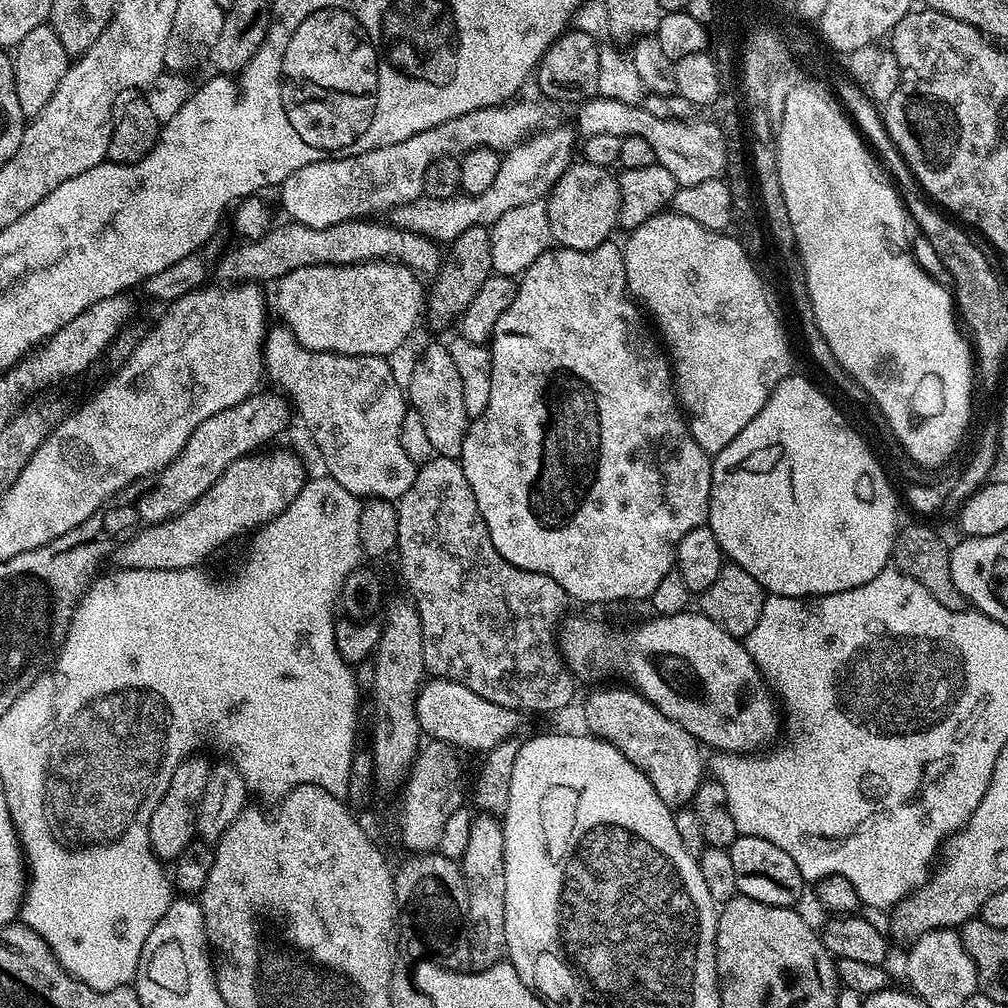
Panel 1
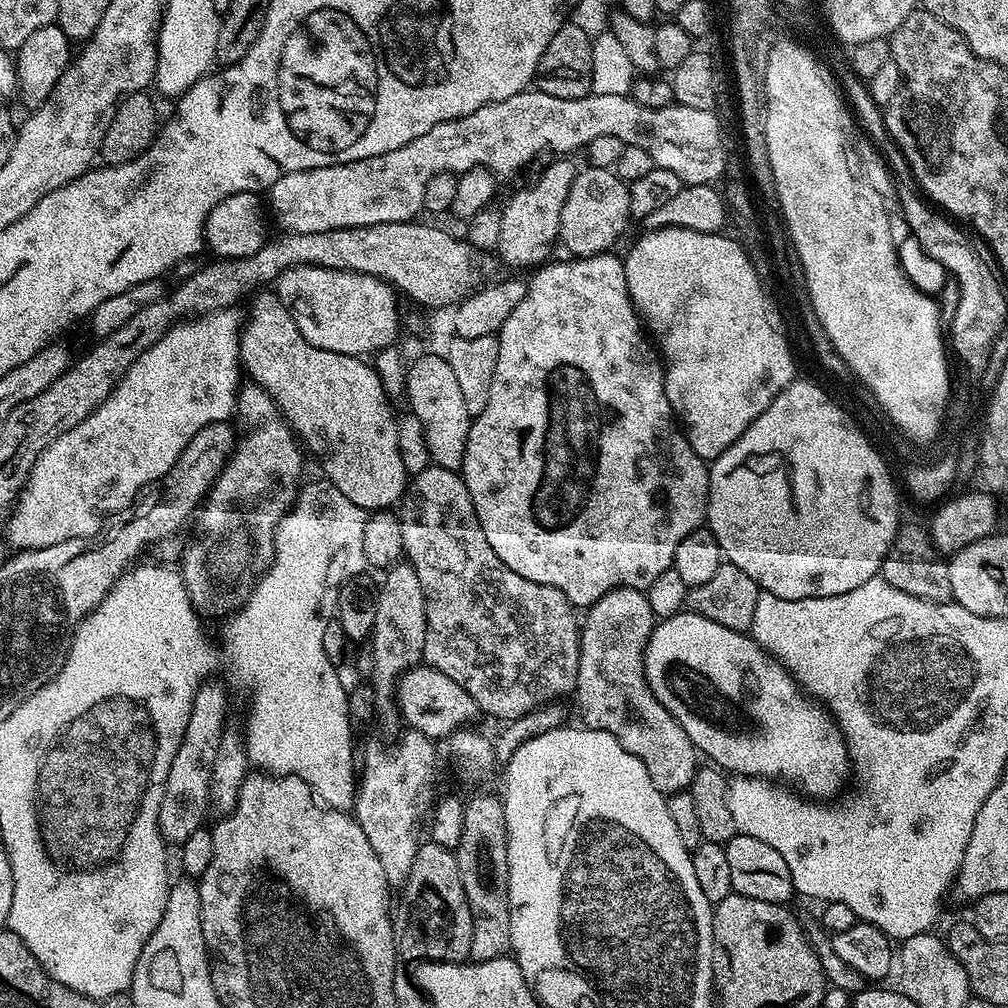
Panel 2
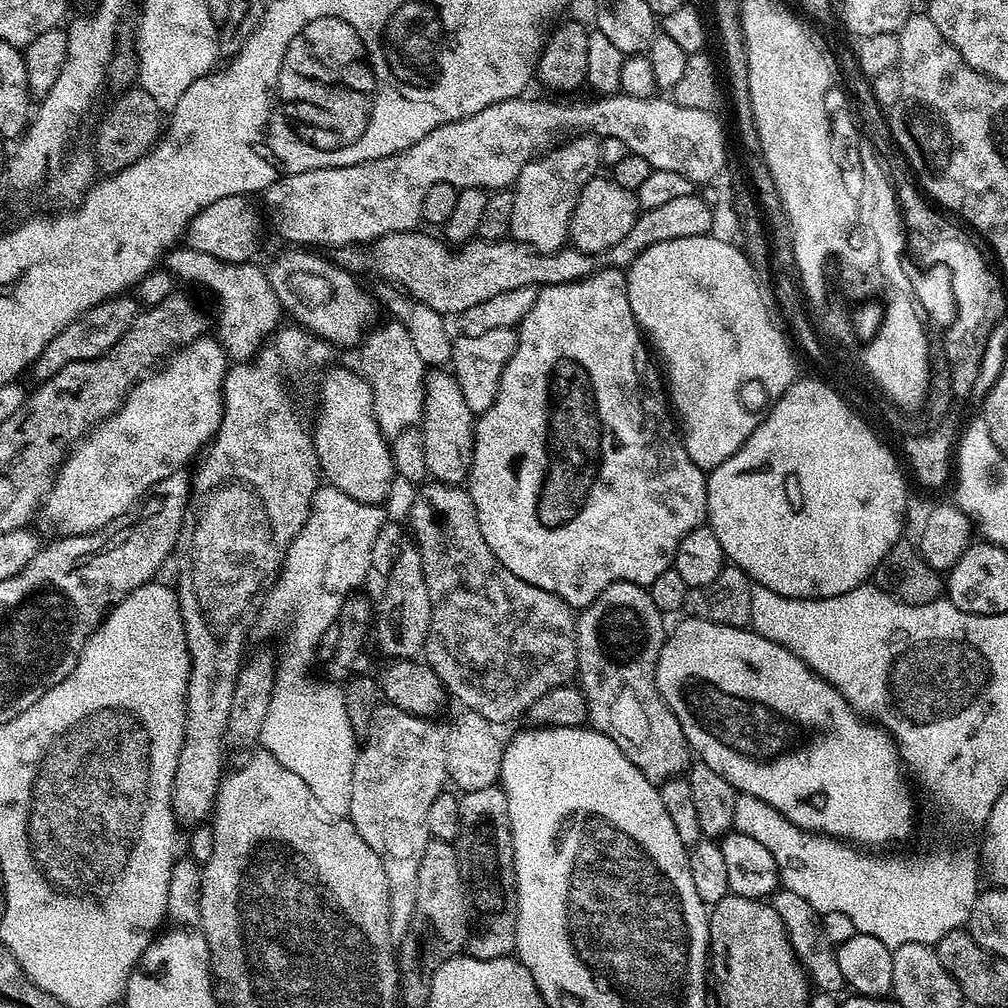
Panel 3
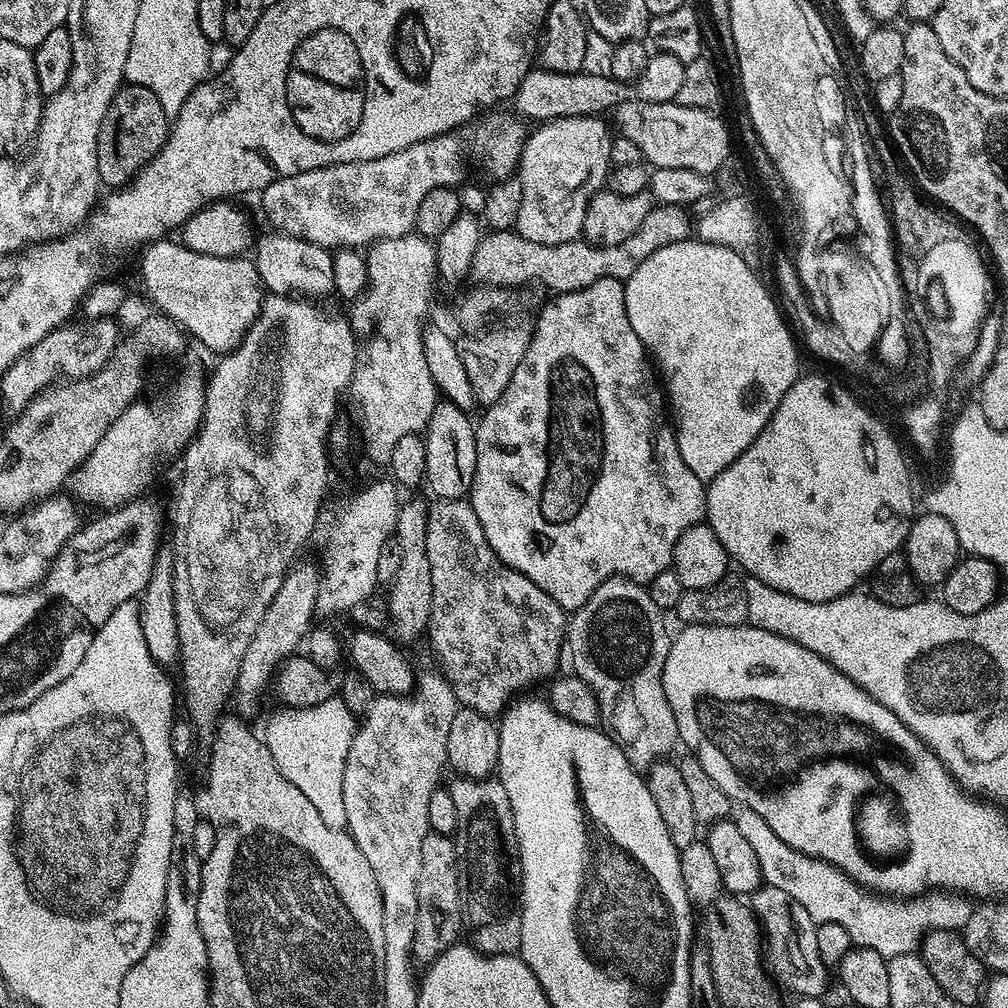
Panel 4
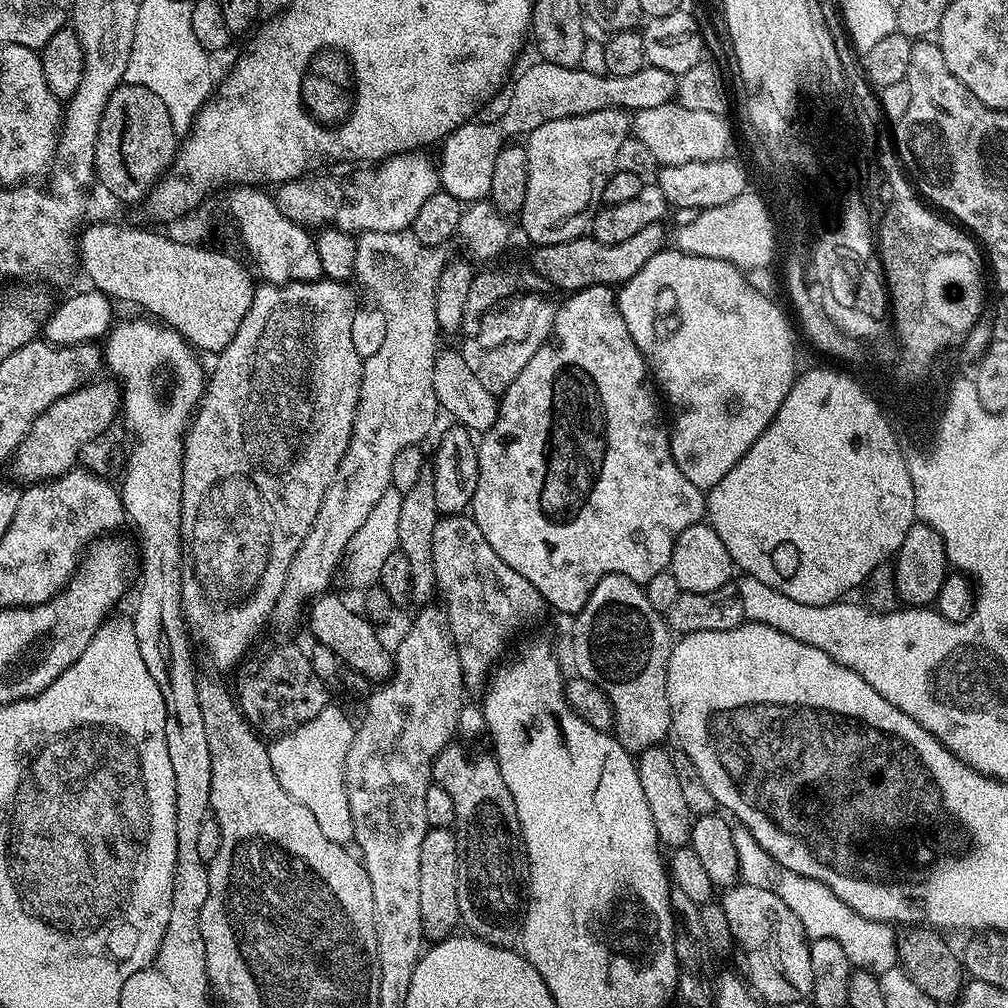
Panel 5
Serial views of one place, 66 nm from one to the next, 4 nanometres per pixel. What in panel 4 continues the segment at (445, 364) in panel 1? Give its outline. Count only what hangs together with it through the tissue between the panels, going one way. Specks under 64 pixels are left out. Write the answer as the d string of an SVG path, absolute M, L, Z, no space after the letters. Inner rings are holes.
M449 402L437 403L430 414L428 427L424 429L426 446L426 488L438 500L462 500L471 493L478 450L476 449L476 424L467 411Z

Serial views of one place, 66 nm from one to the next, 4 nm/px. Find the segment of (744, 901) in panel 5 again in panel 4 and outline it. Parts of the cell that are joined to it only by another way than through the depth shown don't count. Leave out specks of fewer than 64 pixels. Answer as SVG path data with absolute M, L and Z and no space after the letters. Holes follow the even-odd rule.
M764 884L751 893L750 907L753 916L760 921L762 940L766 945L766 968L774 977L775 983L785 993L793 992L793 997L823 997L828 988L830 968L824 964L818 952L815 937L817 925L806 914L802 902L794 902L786 890L778 890L778 886Z

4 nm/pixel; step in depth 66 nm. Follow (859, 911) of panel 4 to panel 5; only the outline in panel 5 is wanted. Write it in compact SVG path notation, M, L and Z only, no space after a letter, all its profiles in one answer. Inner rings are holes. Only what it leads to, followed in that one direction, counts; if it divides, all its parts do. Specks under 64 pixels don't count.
M747 830L733 831L735 849L738 850L738 866L740 880L750 886L762 886L762 890L770 890L794 910L804 927L809 941L820 938L836 939L849 956L849 962L860 970L877 974L890 970L898 960L898 932L891 924L883 924L881 920L867 920L862 914L853 912L846 902L834 894L822 882L814 878L806 878L781 868L780 864L758 846L758 842Z

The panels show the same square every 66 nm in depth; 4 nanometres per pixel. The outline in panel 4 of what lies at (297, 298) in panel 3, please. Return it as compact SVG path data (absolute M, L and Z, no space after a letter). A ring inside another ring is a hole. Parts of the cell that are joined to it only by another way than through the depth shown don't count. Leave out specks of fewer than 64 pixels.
M272 230L269 233L269 236L264 236L261 240L259 237L254 244L254 261L263 287L277 296L295 294L301 298L331 297L335 289L333 253L314 242L286 236L283 232Z

